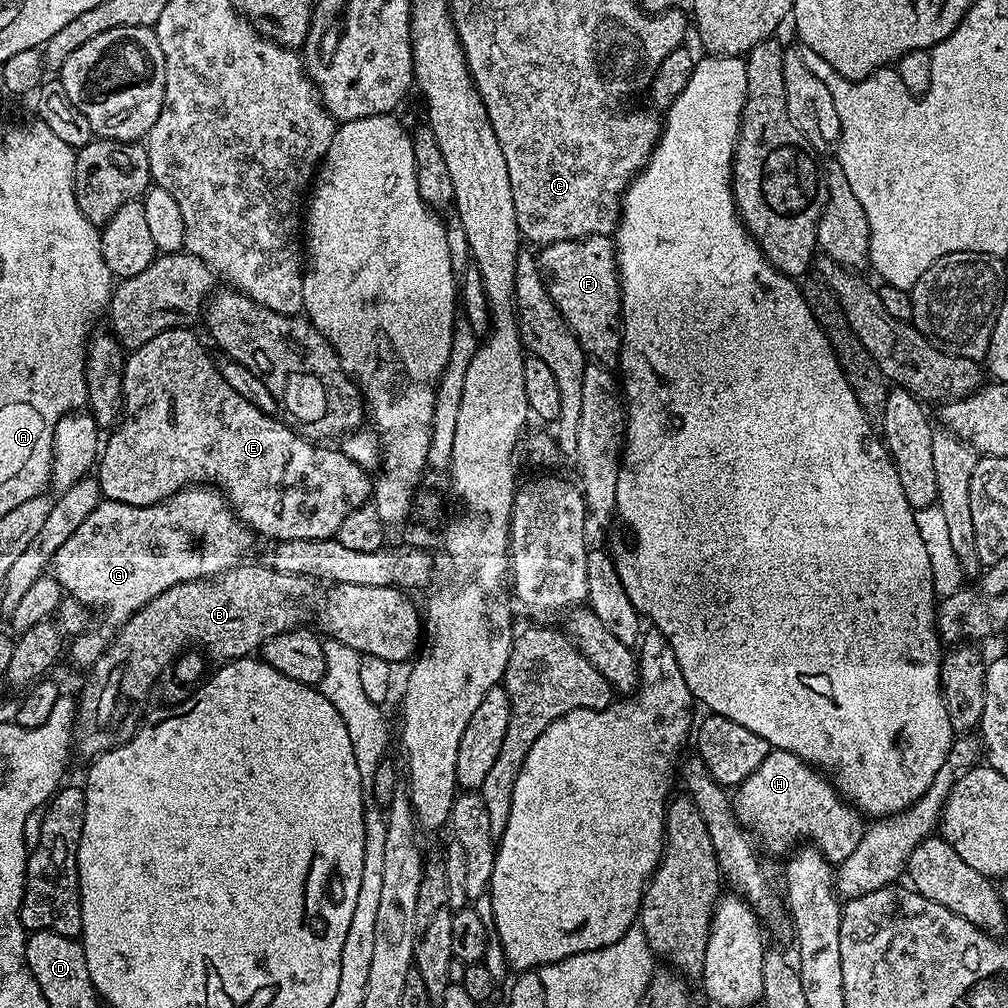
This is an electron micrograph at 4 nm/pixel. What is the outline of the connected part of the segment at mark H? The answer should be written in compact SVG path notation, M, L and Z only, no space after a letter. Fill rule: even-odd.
M781 748L769 750L766 758L762 758L762 766L738 785L734 807L740 824L753 837L760 836L766 851L783 857L801 842L807 842L823 852L833 866L858 850L866 827L865 817L837 792L829 777Z

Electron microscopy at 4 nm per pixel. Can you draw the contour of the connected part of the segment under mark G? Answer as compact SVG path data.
M183 488L170 499L154 506L130 506L101 499L99 506L90 510L86 522L82 522L82 526L78 526L78 530L74 530L74 534L70 534L62 546L58 546L50 572L56 577L61 589L82 602L86 608L104 608L104 624L109 630L115 630L148 602L158 598L158 594L179 584L217 576L239 567L247 557L244 555L252 548L252 539L252 529L240 523L219 488Z

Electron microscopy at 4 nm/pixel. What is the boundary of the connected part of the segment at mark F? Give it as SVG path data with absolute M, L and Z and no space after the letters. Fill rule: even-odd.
M586 236L582 240L545 244L539 249L538 259L546 290L585 353L601 365L615 365L620 354L622 321L620 274L613 241L608 236Z

